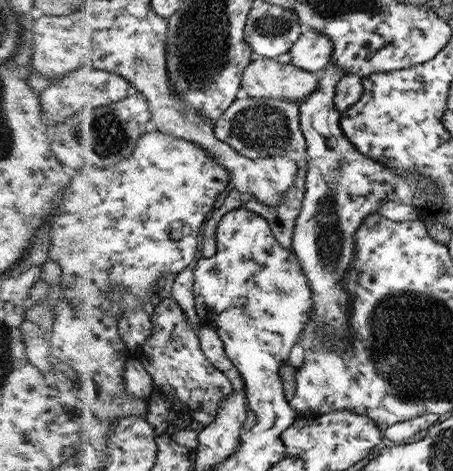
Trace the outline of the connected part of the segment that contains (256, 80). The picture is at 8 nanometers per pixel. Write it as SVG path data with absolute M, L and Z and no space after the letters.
M263 58L251 62L246 69L243 88L251 97L303 103L319 90L320 80L314 72L291 62L283 64L277 58Z

